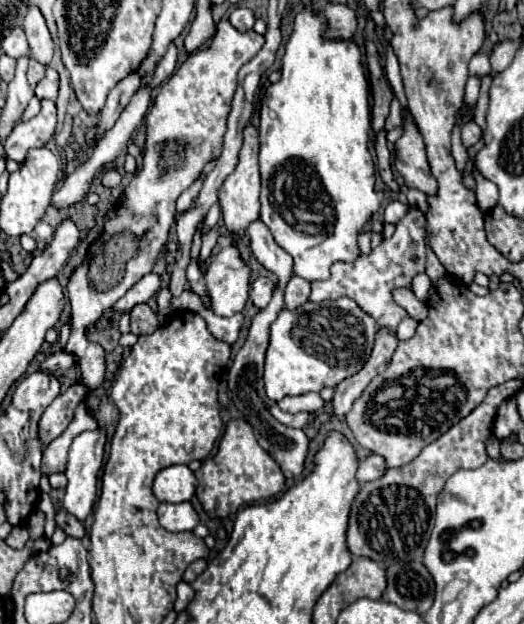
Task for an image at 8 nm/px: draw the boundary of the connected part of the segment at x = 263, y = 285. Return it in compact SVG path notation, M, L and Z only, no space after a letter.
M259 277L249 291L249 299L253 301L253 305L257 309L265 309L267 303L271 301L271 293L273 293L273 283L269 277Z

